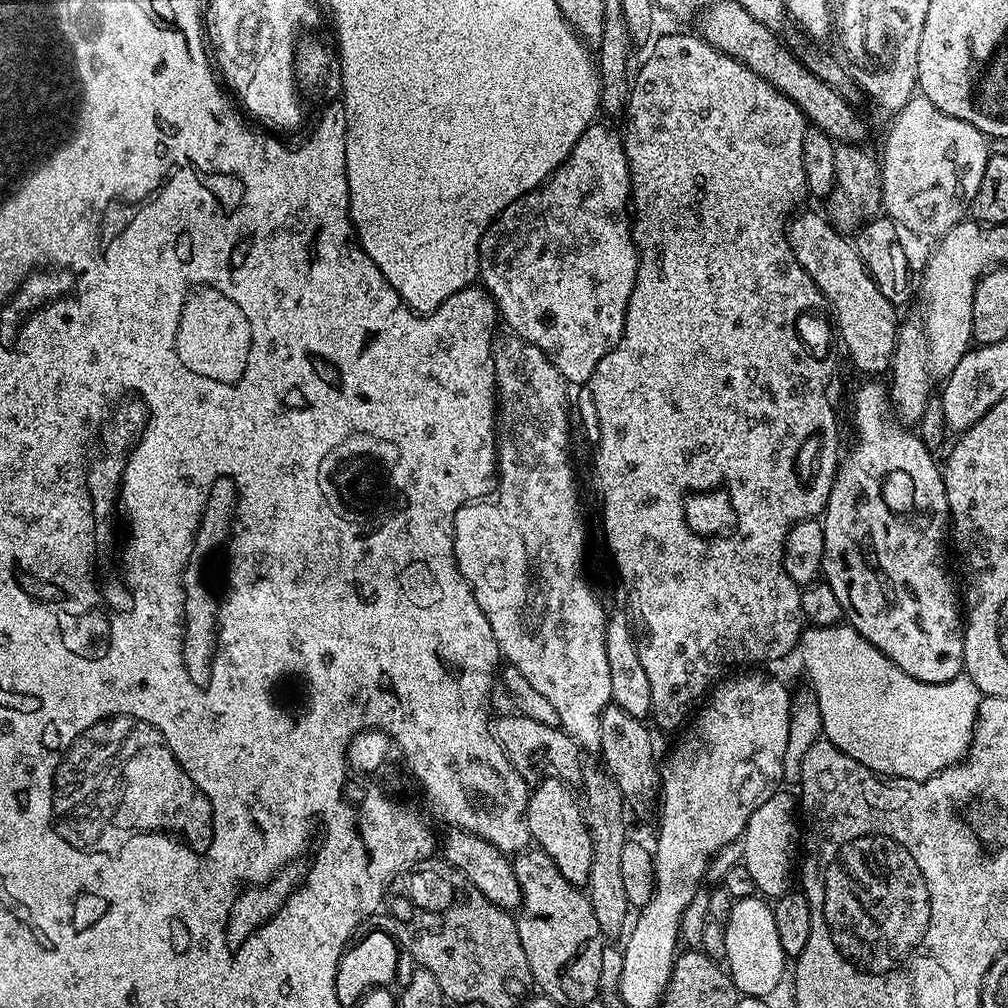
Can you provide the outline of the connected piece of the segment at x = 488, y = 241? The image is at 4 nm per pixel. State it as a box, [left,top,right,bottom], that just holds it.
[478,122,640,386]

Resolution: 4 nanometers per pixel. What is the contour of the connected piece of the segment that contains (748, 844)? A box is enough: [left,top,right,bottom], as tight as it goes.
[740,788,800,898]

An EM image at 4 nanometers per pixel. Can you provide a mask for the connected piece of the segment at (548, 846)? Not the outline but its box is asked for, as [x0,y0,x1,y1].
[528,778,592,886]

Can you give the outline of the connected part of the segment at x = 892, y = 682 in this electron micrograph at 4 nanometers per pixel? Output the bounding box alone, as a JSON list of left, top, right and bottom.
[796,624,982,780]

